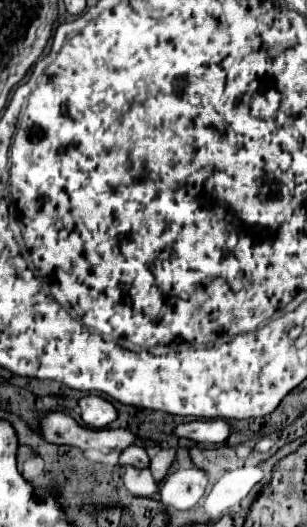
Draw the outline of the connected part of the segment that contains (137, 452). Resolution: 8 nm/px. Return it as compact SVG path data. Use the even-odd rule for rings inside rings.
M131 446L131 450L123 450L119 456L121 466L133 466L133 468L149 468L149 456L141 446Z

